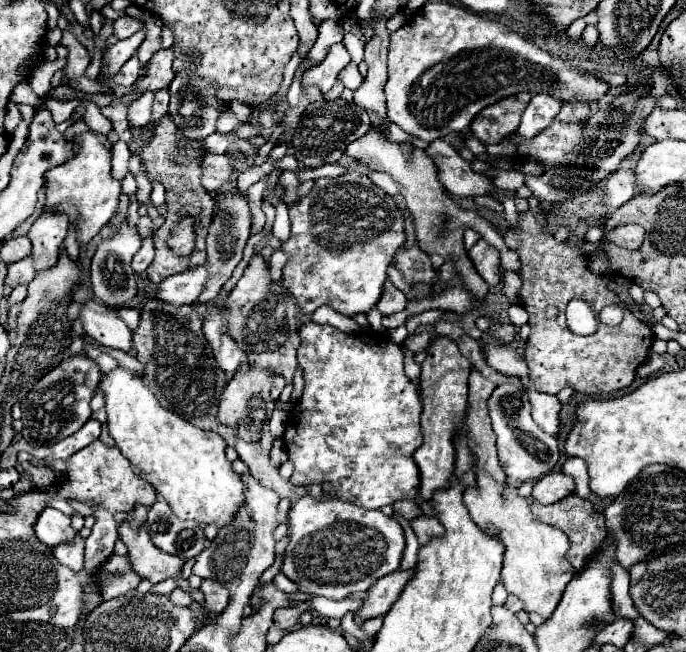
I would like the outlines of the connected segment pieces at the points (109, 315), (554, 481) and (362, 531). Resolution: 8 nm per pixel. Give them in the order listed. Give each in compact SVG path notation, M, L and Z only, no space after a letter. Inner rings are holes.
M87 298L83 300L79 320L85 328L85 334L95 338L103 346L119 348L123 352L127 352L133 346L131 330L127 328L127 324L119 318L119 314L113 308L101 306L95 300Z
M549 472L547 476L543 476L541 480L535 482L533 486L533 500L539 504L553 504L559 502L561 498L569 496L575 490L573 478L563 474L563 472Z
M335 498L297 500L289 512L289 528L291 544L285 552L283 574L299 584L299 592L331 600L367 592L379 578L399 568L405 550L403 528L393 516Z

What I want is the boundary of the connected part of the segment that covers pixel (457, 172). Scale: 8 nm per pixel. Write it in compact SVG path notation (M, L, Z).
M443 140L431 142L427 154L433 158L443 186L453 196L493 196L495 192L507 198L517 196L513 190L497 190L487 174L475 172L471 164L463 160L459 152Z

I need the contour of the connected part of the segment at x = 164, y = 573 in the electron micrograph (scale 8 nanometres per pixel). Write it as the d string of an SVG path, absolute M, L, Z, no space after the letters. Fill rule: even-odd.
M123 522L119 526L119 538L129 548L131 568L137 574L141 574L141 578L149 580L151 584L173 578L177 582L177 588L189 592L195 602L203 602L203 592L193 590L189 586L189 582L181 578L181 568L183 568L185 562L179 556L169 556L169 554L161 552L159 548L155 548L145 528L135 530L127 522Z

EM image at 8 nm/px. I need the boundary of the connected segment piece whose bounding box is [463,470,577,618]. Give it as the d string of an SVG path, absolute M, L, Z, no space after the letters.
M477 470L477 486L465 490L463 502L469 508L473 522L483 530L493 526L505 544L501 580L507 592L515 594L525 604L525 612L537 612L543 618L551 618L565 592L565 586L577 574L565 558L569 550L569 538L559 528L535 520L531 516L529 502L517 494L517 486L497 484L483 470Z

